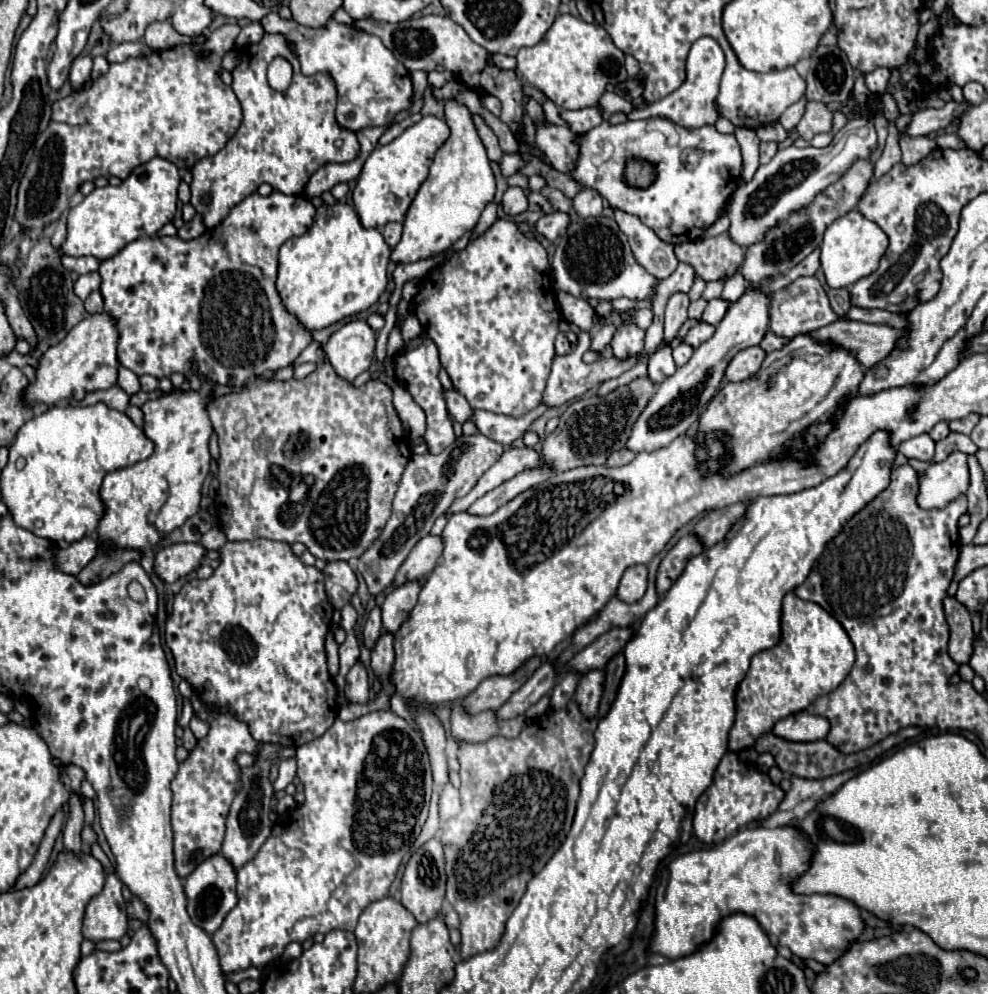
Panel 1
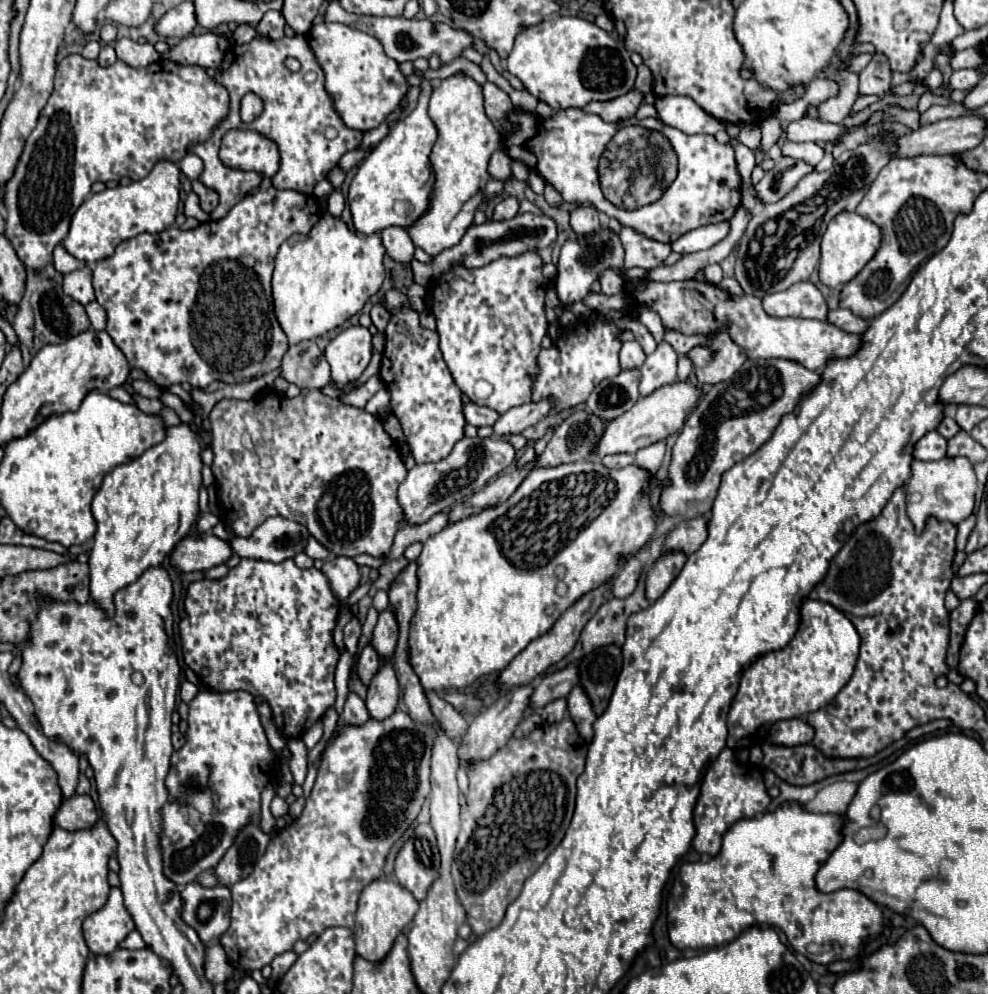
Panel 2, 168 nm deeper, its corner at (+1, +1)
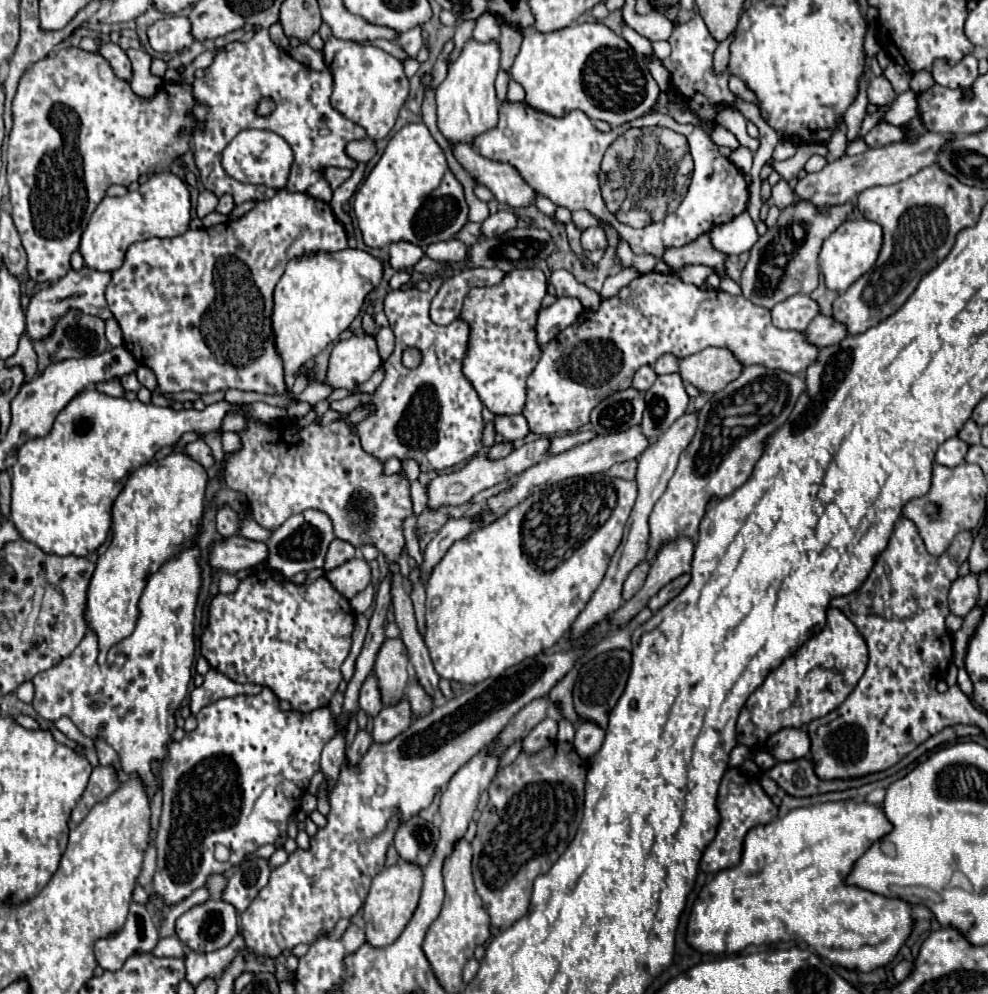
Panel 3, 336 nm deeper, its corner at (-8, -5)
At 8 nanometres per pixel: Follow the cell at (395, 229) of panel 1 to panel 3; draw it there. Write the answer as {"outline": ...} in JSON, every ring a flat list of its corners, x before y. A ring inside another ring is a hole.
{"outline":[[398,241,388,247,388,255,390,255,390,267,394,267,396,271,406,271,412,269,414,263,418,263,418,259,422,259,424,251,418,245]]}

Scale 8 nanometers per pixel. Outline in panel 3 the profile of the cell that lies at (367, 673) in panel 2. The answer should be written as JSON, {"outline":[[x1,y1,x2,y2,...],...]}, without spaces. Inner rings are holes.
{"outline":[[370,675,362,689,360,689,360,699,358,699,358,707,370,715,370,717,376,717,382,709,382,701,380,701,380,691,378,691,378,681,374,675]]}

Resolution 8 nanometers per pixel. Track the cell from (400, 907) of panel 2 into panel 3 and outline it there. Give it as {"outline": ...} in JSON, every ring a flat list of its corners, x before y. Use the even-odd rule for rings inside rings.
{"outline":[[398,861,392,867,384,867,372,881,364,903,364,919,366,919,366,941,374,947,384,947,394,943,404,927,408,925,412,913,418,907,422,891,422,867,410,861]]}

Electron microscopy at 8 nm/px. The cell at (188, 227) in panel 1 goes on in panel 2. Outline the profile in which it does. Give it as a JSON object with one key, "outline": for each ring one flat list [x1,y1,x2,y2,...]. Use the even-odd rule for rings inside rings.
{"outline":[[195,179,191,185,193,185,193,191,199,195,201,209,207,211,207,213,211,213,217,207,217,193,213,193,211,189,205,189,205,185,201,185,199,179]]}

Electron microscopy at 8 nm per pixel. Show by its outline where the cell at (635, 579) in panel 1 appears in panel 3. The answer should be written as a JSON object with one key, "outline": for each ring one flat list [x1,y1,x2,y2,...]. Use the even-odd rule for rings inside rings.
{"outline":[[642,561,642,563,638,563,638,565,628,573,628,577,626,577,626,581,624,581,624,589,622,589,622,599,624,599,624,601,628,601,628,599,644,585,644,579,646,579,648,569,650,569,650,565,648,565,646,561]]}

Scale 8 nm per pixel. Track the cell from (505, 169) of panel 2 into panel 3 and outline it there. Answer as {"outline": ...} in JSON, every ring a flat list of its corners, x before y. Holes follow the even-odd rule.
{"outline":[[450,143,450,151,456,161,472,175,472,179,488,187,500,203,506,203,514,209,534,205,534,189,510,165,482,157,466,143]]}

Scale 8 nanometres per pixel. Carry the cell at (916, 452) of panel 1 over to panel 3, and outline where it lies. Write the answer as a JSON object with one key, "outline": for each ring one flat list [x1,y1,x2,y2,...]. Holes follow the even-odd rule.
{"outline":[[952,437,952,439,944,441,944,443,938,447,936,463,946,465,946,467,956,467,956,465,960,465,960,463,964,461,968,449,970,449,968,443,964,443,964,441,958,439,958,437]]}

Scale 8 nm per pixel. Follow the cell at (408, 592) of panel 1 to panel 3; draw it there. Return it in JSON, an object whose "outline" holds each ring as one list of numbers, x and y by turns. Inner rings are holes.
{"outline":[[386,639,378,651,374,675,378,679,384,705,396,705,404,699,408,685,408,655,402,639]]}

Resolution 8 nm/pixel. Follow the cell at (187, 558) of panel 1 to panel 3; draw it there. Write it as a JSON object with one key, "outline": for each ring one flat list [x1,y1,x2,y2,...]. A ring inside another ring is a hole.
{"outline":[[234,535,230,539,222,539,220,543,212,545,210,551,210,565,220,571,240,571,252,569,258,563,268,559,268,545,262,541,252,541,242,535]]}

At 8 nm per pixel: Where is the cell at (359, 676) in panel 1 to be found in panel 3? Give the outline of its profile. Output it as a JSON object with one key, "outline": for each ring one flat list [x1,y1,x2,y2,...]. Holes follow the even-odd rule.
{"outline":[[358,731,356,737,354,737,354,741,352,741,352,745,346,751,348,765,358,765,358,761,366,755,370,743,372,743,372,735,368,731]]}

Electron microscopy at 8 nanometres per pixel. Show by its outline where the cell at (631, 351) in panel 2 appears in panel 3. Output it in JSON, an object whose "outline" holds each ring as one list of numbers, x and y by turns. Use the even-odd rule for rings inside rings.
{"outline":[[646,365,646,367,640,367,640,369,634,373,632,387,638,389,638,391,648,391,654,381,656,381,656,373,654,373,654,369,652,369,650,365]]}

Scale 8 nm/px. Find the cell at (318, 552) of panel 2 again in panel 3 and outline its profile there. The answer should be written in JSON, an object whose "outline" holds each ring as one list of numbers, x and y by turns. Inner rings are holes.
{"outline":[[334,539,330,543,330,549,328,549,328,555,326,555,326,563,324,563,324,571,332,571,336,567,340,567,342,563,350,561,356,553,356,547,352,547,348,541,342,541,342,539]]}

